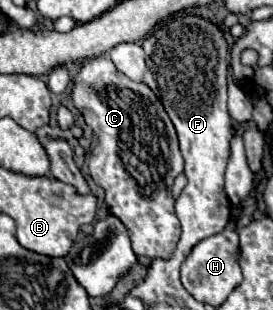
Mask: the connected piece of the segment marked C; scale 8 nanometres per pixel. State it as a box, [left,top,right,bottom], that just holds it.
[71,57,183,259]

